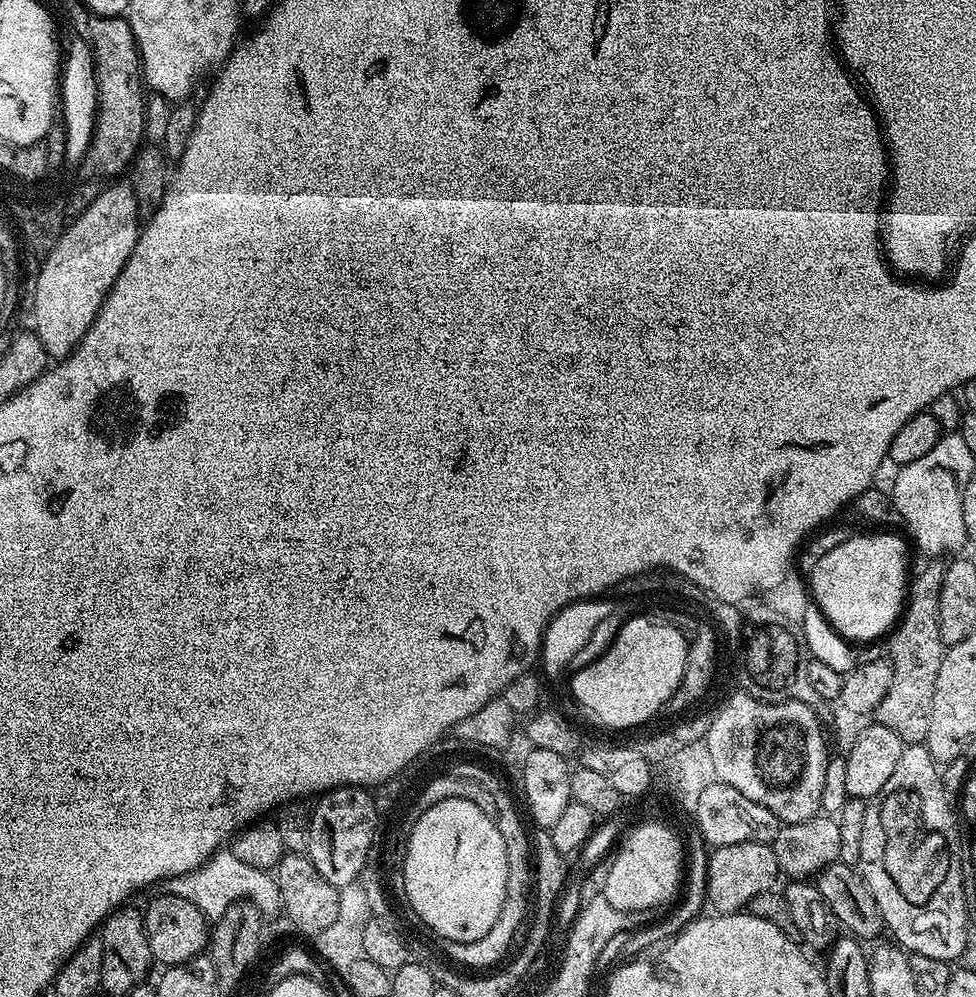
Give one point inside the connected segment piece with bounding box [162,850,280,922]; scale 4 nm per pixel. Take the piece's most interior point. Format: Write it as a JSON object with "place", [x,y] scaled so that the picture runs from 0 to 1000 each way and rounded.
{"place":[228,883]}

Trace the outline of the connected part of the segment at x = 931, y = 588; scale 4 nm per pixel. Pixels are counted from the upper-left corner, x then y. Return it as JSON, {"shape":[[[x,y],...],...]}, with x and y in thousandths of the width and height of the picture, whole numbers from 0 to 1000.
{"shape":[[[959,560],[933,579],[928,590],[928,605],[920,625],[913,631],[909,661],[914,667],[914,683],[908,698],[900,704],[897,725],[916,732],[927,747],[946,745],[953,732],[953,711],[957,709],[957,684],[961,684],[961,668],[965,668],[969,648],[961,632],[961,604],[965,596],[965,580],[969,566]]]}

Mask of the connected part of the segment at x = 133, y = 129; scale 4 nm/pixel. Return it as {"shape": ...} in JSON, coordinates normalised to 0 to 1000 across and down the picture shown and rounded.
{"shape":[[[79,11],[85,41],[93,48],[96,61],[102,63],[102,78],[99,80],[98,128],[91,144],[94,169],[100,171],[100,179],[123,179],[132,172],[139,153],[149,143],[148,106],[149,85],[145,83],[143,51],[137,38],[137,30],[126,15],[88,16]]]}

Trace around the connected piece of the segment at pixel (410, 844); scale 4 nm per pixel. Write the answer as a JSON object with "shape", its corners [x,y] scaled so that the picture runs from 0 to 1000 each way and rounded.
{"shape":[[[461,800],[457,804],[449,804],[449,808],[441,808],[436,816],[428,818],[418,836],[413,868],[419,908],[445,937],[465,945],[486,945],[502,937],[502,929],[506,929],[510,913],[514,913],[514,905],[518,901],[518,845],[514,845],[506,824],[494,812],[490,812],[486,804]]]}

